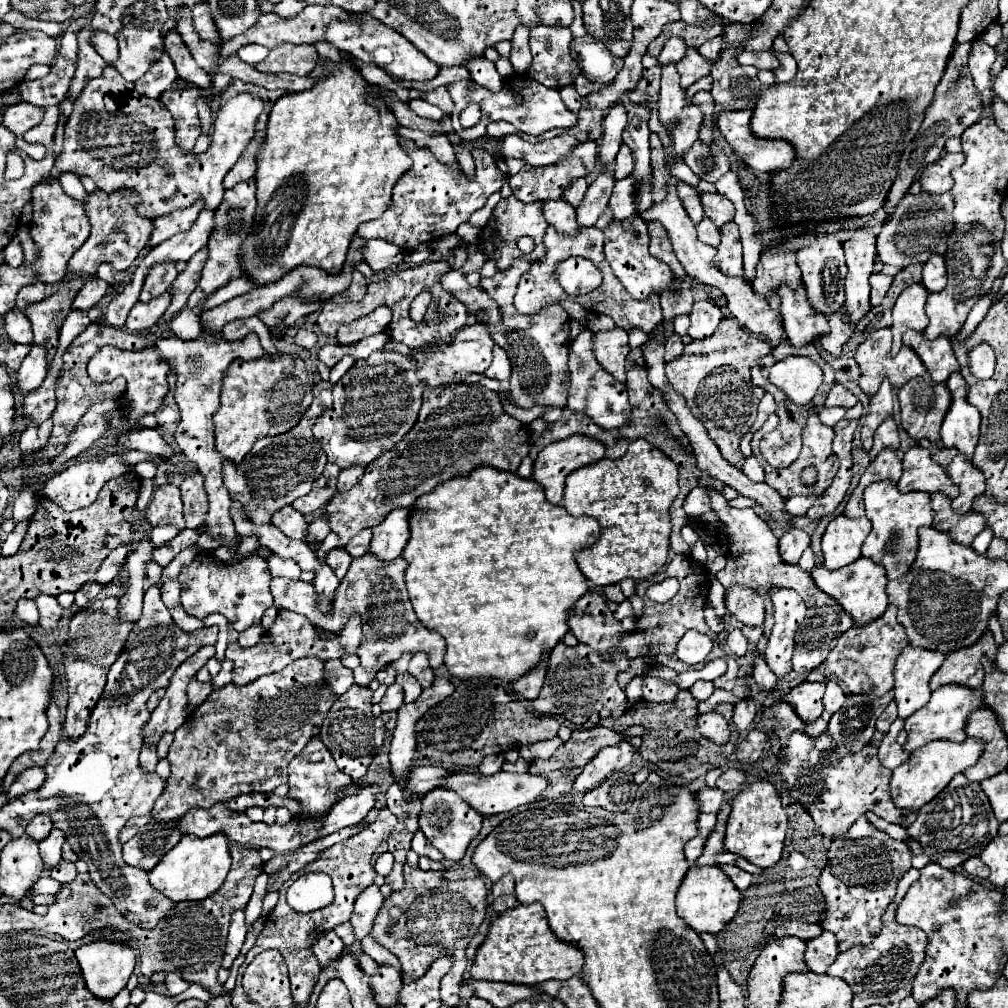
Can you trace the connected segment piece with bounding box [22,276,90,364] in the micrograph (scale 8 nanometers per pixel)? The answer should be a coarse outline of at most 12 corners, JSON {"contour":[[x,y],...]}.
{"contour":[[90,276],[24,308],[33,343],[46,344],[48,364],[70,304]]}

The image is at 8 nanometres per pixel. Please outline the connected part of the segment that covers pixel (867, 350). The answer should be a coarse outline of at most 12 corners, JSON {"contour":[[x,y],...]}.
{"contour":[[880,328],[858,346],[860,388],[876,394],[882,378],[900,388],[926,372],[902,346],[890,354],[892,332]]}

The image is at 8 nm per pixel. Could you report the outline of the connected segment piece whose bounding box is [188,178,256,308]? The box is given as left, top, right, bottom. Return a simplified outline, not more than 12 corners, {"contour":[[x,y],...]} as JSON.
{"contour":[[254,178],[224,192],[210,256],[188,300],[200,306],[242,276],[238,260],[256,210]]}

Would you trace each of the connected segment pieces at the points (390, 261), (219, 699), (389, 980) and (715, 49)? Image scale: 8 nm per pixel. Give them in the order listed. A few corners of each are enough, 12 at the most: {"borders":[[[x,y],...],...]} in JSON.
{"borders":[[[374,238],[362,256],[374,272],[402,262],[402,248]],[[300,658],[174,732],[152,816],[272,792],[336,700]],[[390,966],[370,978],[380,1006],[398,1004],[402,976]],[[722,36],[708,40],[698,52],[716,60],[722,50]]]}

